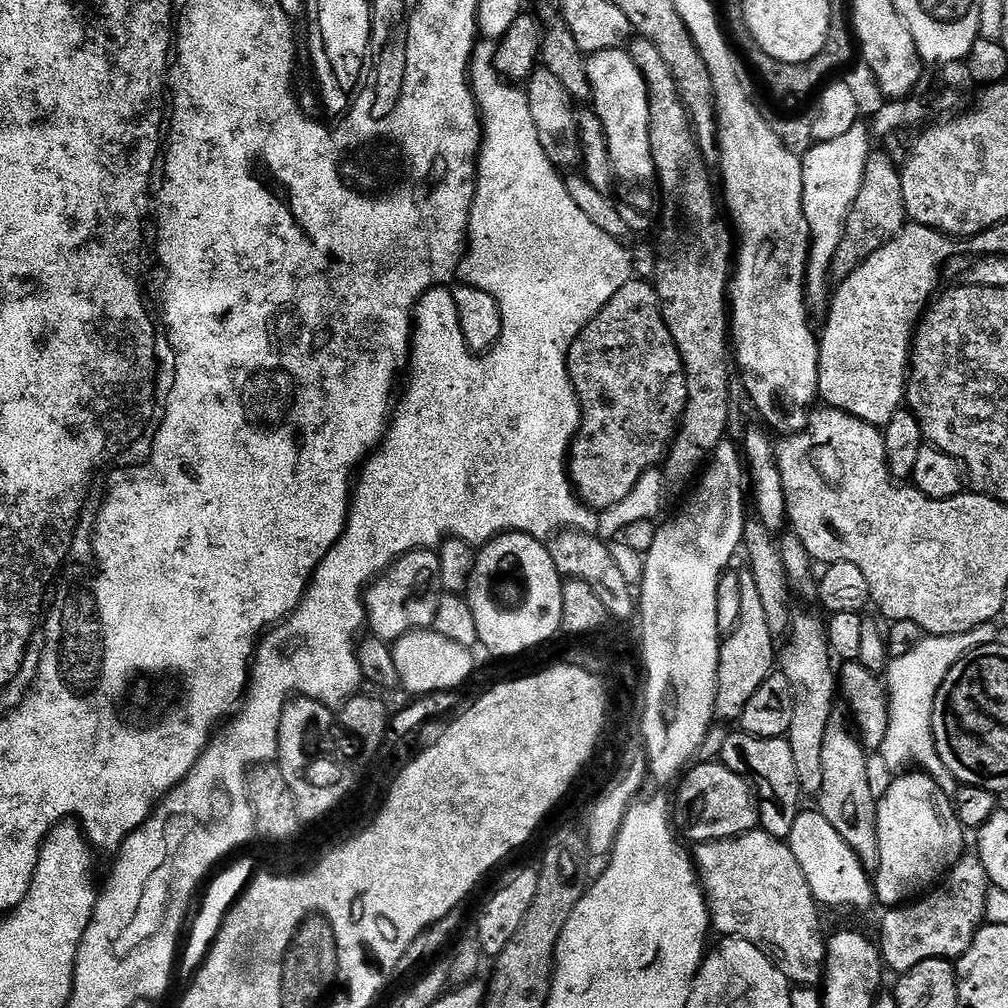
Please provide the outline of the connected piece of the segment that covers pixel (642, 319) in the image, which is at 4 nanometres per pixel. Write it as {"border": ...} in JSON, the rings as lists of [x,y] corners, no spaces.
{"border":[[[639,278],[628,280],[626,286],[622,286],[622,290],[618,290],[618,294],[614,294],[614,298],[610,298],[610,302],[606,302],[606,306],[602,306],[599,314],[580,331],[578,338],[574,338],[568,351],[567,361],[568,373],[580,403],[580,428],[576,431],[575,438],[572,439],[571,449],[566,457],[566,467],[572,487],[576,489],[577,496],[593,510],[618,506],[634,490],[635,484],[642,478],[644,472],[648,469],[655,469],[667,456],[672,438],[683,421],[688,401],[688,387],[682,358],[678,354],[678,346],[674,346],[674,338],[664,321],[664,311],[660,308],[660,295],[657,294],[655,287],[649,281],[647,284],[646,281],[639,280]]]}

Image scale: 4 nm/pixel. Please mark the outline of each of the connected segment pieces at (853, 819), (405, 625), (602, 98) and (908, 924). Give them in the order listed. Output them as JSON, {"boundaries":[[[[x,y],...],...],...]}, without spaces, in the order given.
{"boundaries":[[[[829,731],[822,742],[822,790],[818,794],[818,810],[842,834],[842,842],[858,854],[864,867],[875,869],[880,858],[878,834],[876,833],[876,806],[878,798],[870,794],[866,766],[869,753],[855,735],[847,736],[844,732]]],[[[435,551],[407,552],[390,565],[368,587],[364,595],[366,624],[371,635],[379,640],[395,642],[408,632],[422,632],[436,623],[442,595],[440,557]]],[[[624,48],[602,50],[587,57],[588,90],[591,107],[606,130],[610,146],[610,162],[617,181],[628,184],[648,184],[656,180],[656,167],[650,150],[650,100],[644,75],[632,60],[631,51]]],[[[968,854],[961,857],[943,877],[943,880],[928,894],[916,901],[889,909],[882,920],[882,936],[878,938],[881,959],[885,967],[895,975],[901,976],[913,969],[919,962],[930,958],[957,960],[969,949],[970,942],[976,937],[976,930],[983,927],[986,920],[986,902],[990,893],[990,881],[979,857]]]]}

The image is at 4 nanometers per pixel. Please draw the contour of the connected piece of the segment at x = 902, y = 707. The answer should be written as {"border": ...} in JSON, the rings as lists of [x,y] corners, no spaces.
{"border":[[[978,628],[966,634],[953,636],[925,635],[924,639],[918,642],[918,646],[910,650],[910,654],[902,654],[902,658],[889,663],[886,669],[888,725],[886,738],[878,749],[878,755],[886,758],[886,766],[890,766],[893,774],[919,770],[927,772],[933,778],[948,776],[946,764],[942,762],[938,746],[932,737],[934,698],[938,698],[938,690],[942,682],[946,682],[946,674],[950,674],[950,670],[963,656],[978,647],[977,641],[981,639],[980,635],[982,632]]]}

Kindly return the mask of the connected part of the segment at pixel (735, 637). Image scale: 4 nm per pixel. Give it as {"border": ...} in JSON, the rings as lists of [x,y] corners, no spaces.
{"border":[[[744,568],[739,573],[742,614],[734,630],[723,637],[716,679],[716,716],[732,722],[739,721],[742,710],[746,710],[746,702],[750,702],[758,686],[762,686],[762,682],[766,682],[766,678],[770,678],[778,668],[778,640],[770,634],[758,586],[754,583],[752,572]]]}

